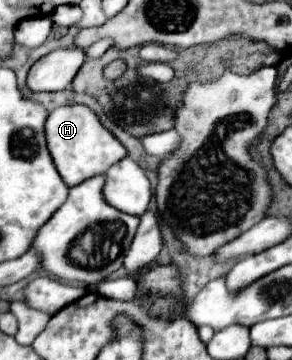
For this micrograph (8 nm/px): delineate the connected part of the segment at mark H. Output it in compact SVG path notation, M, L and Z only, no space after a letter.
M71 105L51 111L45 121L45 135L47 149L67 187L75 187L85 179L105 173L113 163L127 155L125 147L99 123L91 109L85 109L85 105Z

